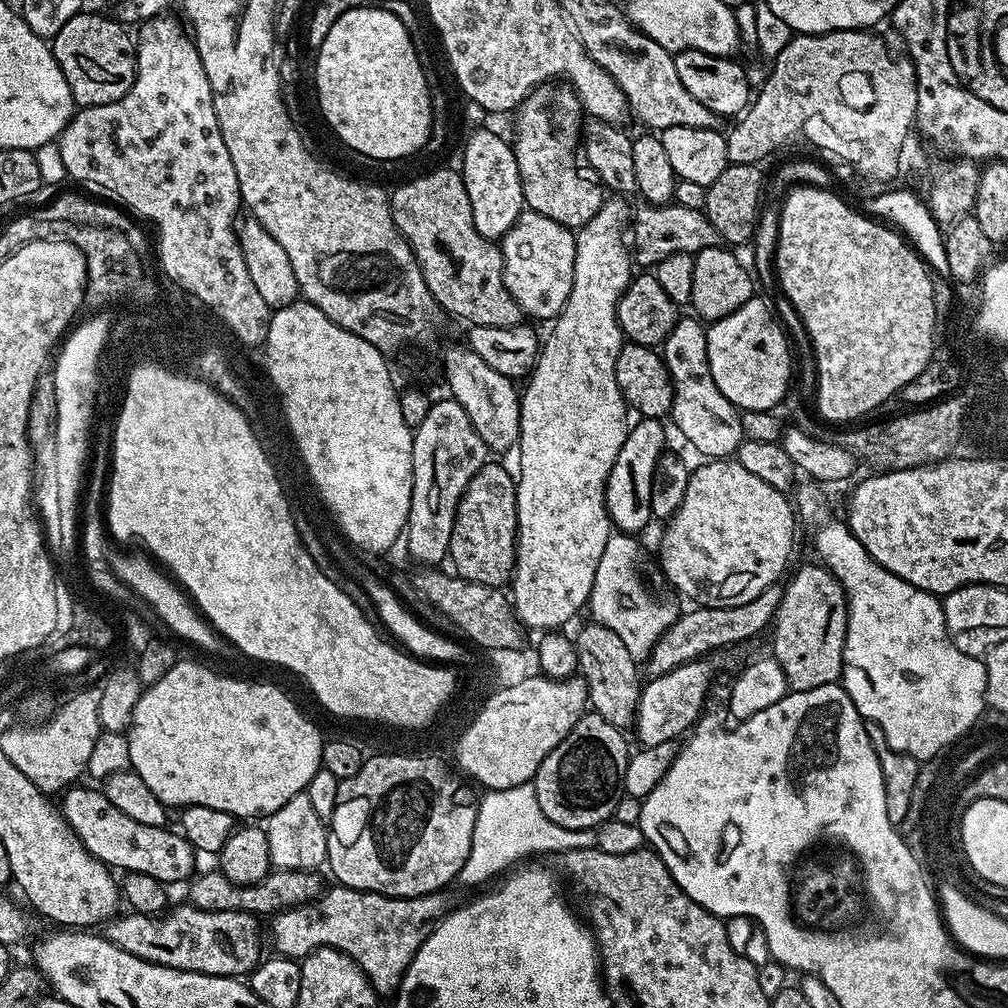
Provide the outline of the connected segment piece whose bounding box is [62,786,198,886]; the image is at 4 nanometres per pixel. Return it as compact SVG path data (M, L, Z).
M72 786L67 789L68 797L64 800L62 815L76 831L77 838L84 843L91 856L96 856L113 869L122 868L125 873L141 872L150 875L165 886L176 884L179 880L187 881L193 875L192 867L198 856L179 831L171 832L171 827L168 826L155 828L142 822L134 822L134 818L126 818L122 810L114 807L104 797L103 791L96 789L95 792L92 788L80 787Z

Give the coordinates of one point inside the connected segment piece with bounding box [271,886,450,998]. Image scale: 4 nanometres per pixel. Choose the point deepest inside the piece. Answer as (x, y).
(381, 933)

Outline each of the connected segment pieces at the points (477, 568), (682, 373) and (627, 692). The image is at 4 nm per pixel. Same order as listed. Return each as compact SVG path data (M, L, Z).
M492 463L480 467L462 494L448 556L459 579L496 590L507 585L516 571L516 482L513 473Z
M681 315L676 325L670 330L670 334L664 339L662 355L664 364L672 376L672 411L670 420L676 423L676 428L704 455L704 458L728 458L739 448L740 443L745 440L740 412L735 404L732 404L718 390L714 378L710 374L708 365L708 333L705 325L695 315Z
M588 623L575 635L576 653L579 658L579 673L585 682L589 705L606 722L615 728L629 729L636 719L640 704L642 679L638 676L638 664L623 645L622 638L603 624Z

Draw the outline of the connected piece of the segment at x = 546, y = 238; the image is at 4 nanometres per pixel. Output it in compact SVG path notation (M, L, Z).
M532 209L521 212L501 241L504 288L528 317L555 319L573 289L575 233Z

